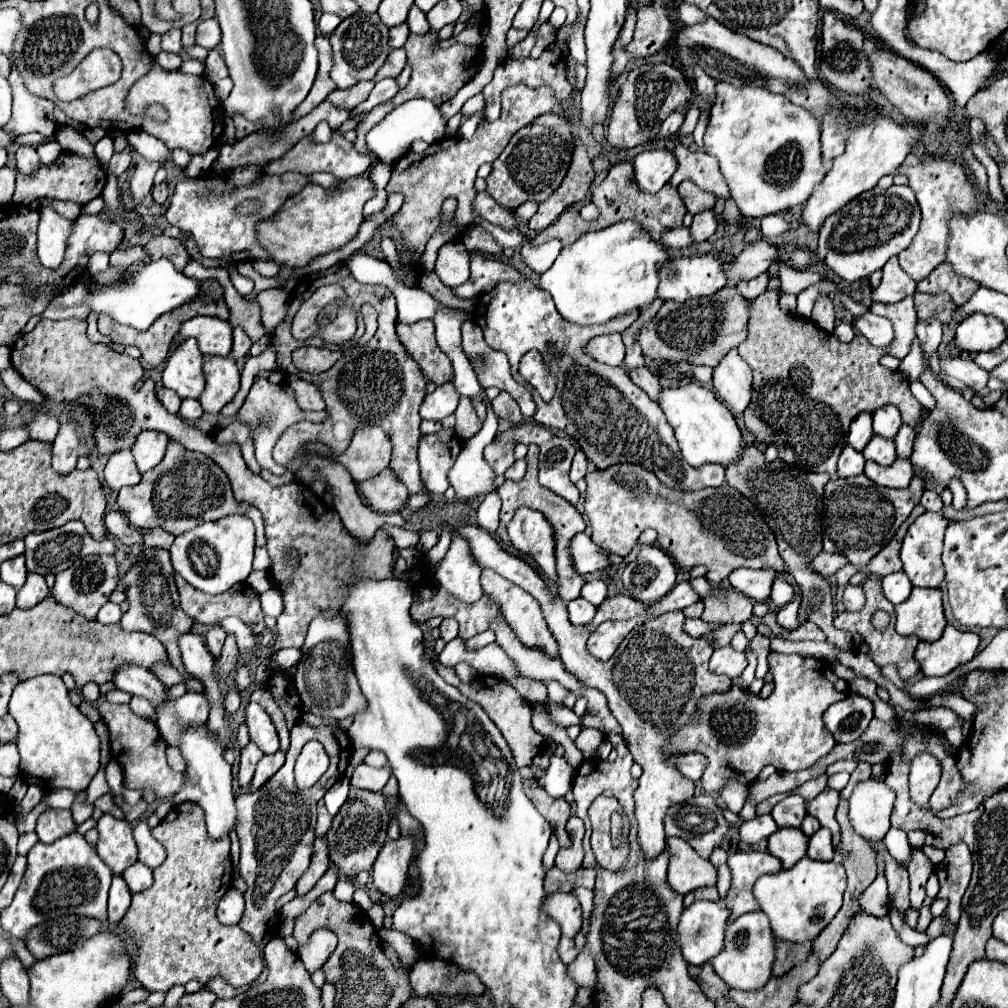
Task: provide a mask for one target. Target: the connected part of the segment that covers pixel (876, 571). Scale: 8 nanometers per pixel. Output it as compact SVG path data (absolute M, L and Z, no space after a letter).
M917 506L913 512L911 512L911 516L909 516L909 520L897 530L897 534L893 536L893 540L865 566L873 576L887 576L887 574L891 574L891 572L899 572L901 570L901 560L899 560L899 550L901 550L901 542L903 542L903 536L905 536L905 532L907 532L907 528L909 528L909 524L917 518L917 516L921 516L925 512L925 508L923 506Z

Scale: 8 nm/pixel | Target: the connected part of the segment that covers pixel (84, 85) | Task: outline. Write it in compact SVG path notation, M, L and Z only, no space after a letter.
M96 48L69 76L57 80L55 94L59 100L75 100L117 82L121 72L122 63L117 54L110 49Z

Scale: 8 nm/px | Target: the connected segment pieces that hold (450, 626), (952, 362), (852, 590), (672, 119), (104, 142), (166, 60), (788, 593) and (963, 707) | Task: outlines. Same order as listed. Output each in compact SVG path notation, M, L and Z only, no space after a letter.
M445 618L443 622L441 622L441 638L445 640L445 642L449 642L449 640L453 640L453 638L457 638L457 632L459 632L459 624L457 624L457 620L455 618Z
M963 356L939 358L939 366L941 366L943 374L961 380L963 384L971 386L975 392L979 392L979 390L983 390L987 386L989 372L983 370L981 366L977 366L971 358L963 358Z
M845 584L843 590L843 604L847 610L861 610L863 608L863 590L861 586L853 586L853 584Z
M681 110L673 112L667 120L663 120L663 124L661 124L661 128L659 128L659 136L657 136L657 138L659 138L659 140L663 140L663 138L673 136L673 134L681 128L683 120L685 120L685 116L683 116L683 112L681 112Z
M105 136L101 138L97 144L95 144L95 154L99 160L103 160L105 164L111 160L113 156L113 138L111 136Z
M159 52L157 54L157 62L161 68L165 70L179 70L183 58L179 54L169 54L169 52Z
M777 576L775 578L775 584L773 584L773 592L771 592L771 600L777 608L785 606L791 602L793 596L793 587L789 584L789 580L785 580L783 576Z
M936 693L929 699L925 699L927 702L927 707L941 707L950 708L955 710L957 714L960 714L964 719L965 723L963 725L963 735L965 738L969 738L972 728L972 719L974 714L977 712L976 706L973 703L967 702L965 698L962 698L960 694L946 694L946 693Z

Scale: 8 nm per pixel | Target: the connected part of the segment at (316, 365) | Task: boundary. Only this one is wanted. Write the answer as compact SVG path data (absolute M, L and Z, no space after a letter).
M303 346L293 352L293 364L297 370L309 374L321 374L342 356L342 351L331 351L325 347Z

